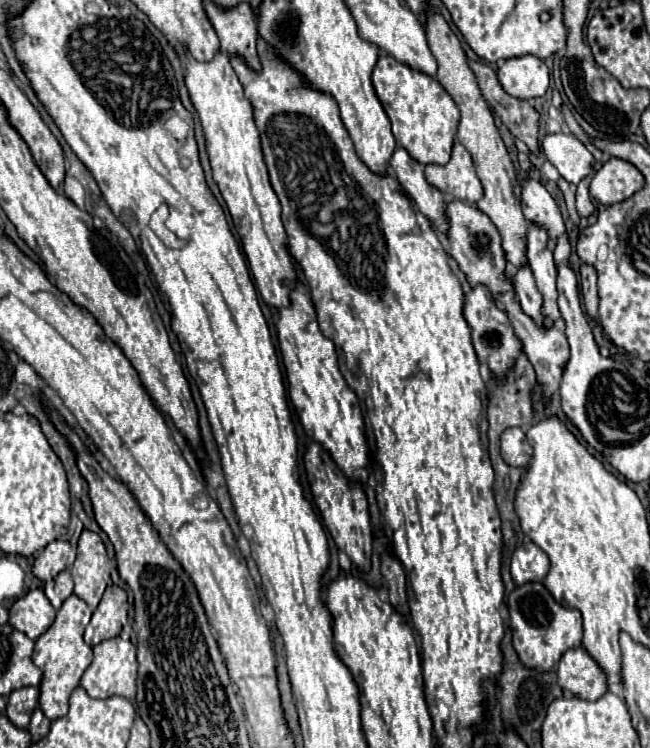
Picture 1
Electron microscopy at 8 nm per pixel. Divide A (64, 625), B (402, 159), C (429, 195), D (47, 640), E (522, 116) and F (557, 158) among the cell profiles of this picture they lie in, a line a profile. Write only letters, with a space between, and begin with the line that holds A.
A D
B C
E
F

